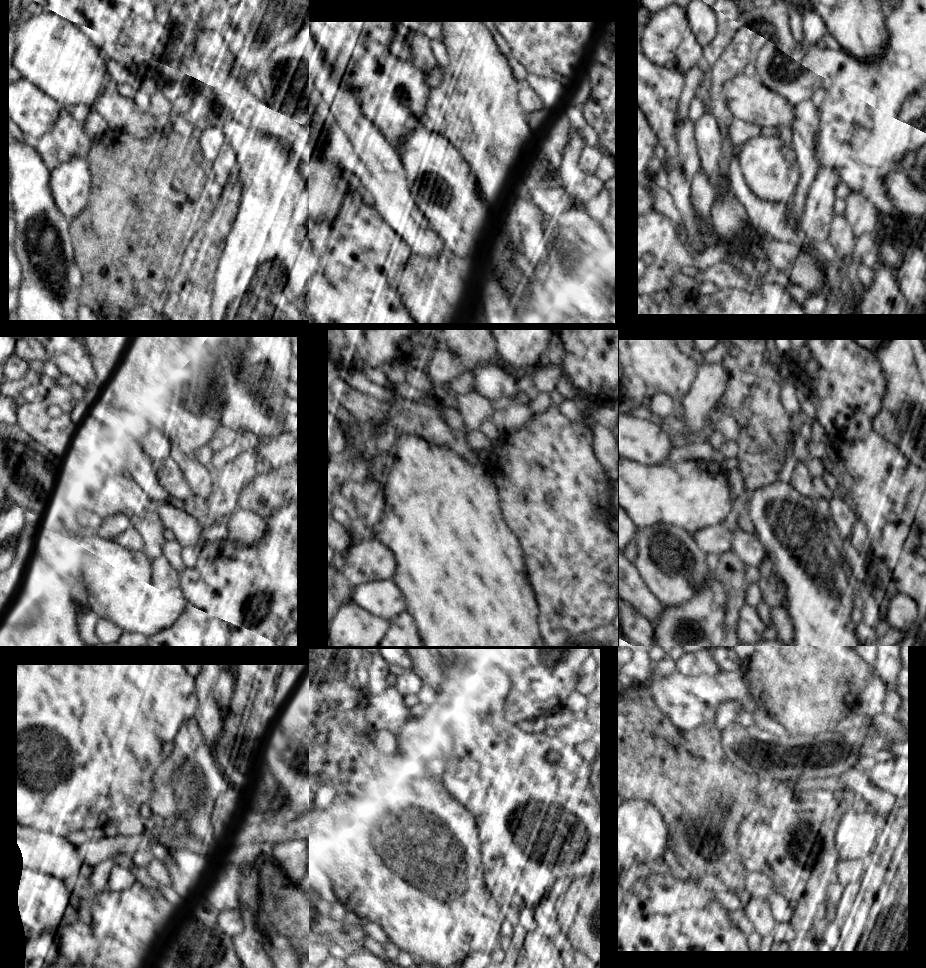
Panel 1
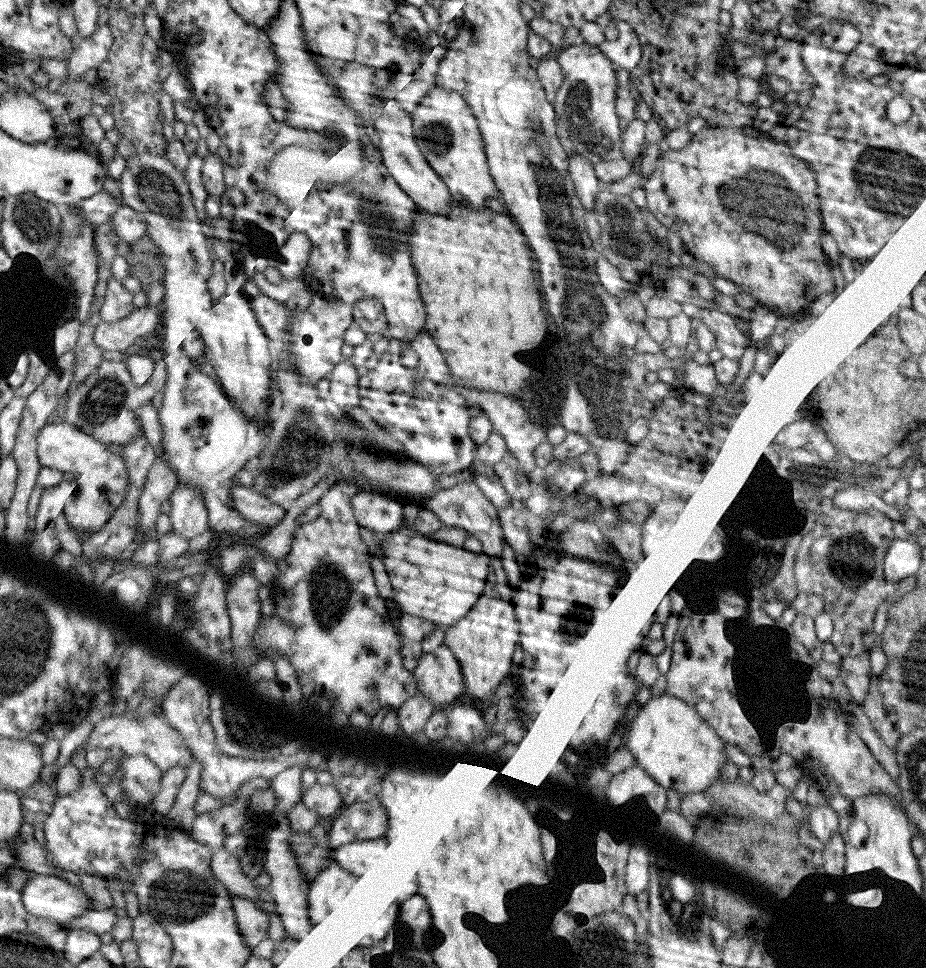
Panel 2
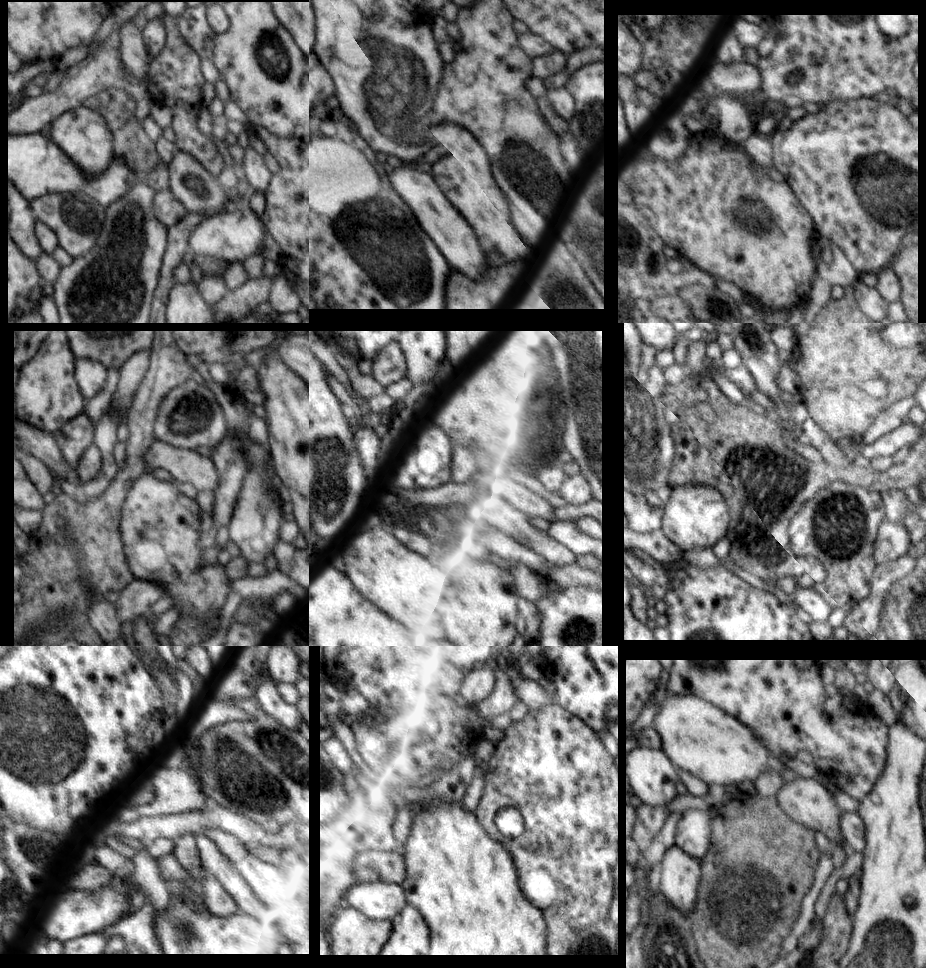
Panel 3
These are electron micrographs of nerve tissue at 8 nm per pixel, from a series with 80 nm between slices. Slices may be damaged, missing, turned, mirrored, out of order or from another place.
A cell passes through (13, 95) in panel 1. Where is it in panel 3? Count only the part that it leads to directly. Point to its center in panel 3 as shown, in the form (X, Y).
(654, 775)

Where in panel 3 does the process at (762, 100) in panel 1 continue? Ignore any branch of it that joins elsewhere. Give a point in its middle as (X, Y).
(187, 465)

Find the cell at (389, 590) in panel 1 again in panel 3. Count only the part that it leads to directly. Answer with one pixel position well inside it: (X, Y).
(379, 901)

